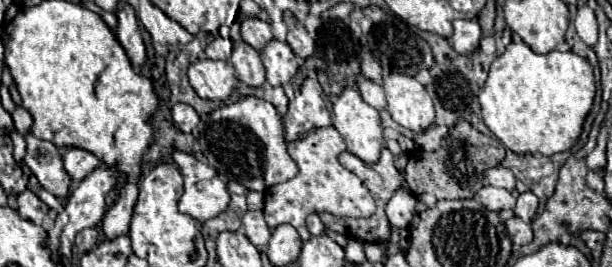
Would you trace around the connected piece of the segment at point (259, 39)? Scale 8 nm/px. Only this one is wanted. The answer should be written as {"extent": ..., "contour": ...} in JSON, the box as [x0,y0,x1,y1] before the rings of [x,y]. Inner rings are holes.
{"extent":[241,17,273,51],"contour":[[[249,17],[241,23],[241,39],[249,43],[251,47],[255,47],[257,51],[261,51],[273,39],[273,33],[271,33],[269,23],[257,17]]]}

